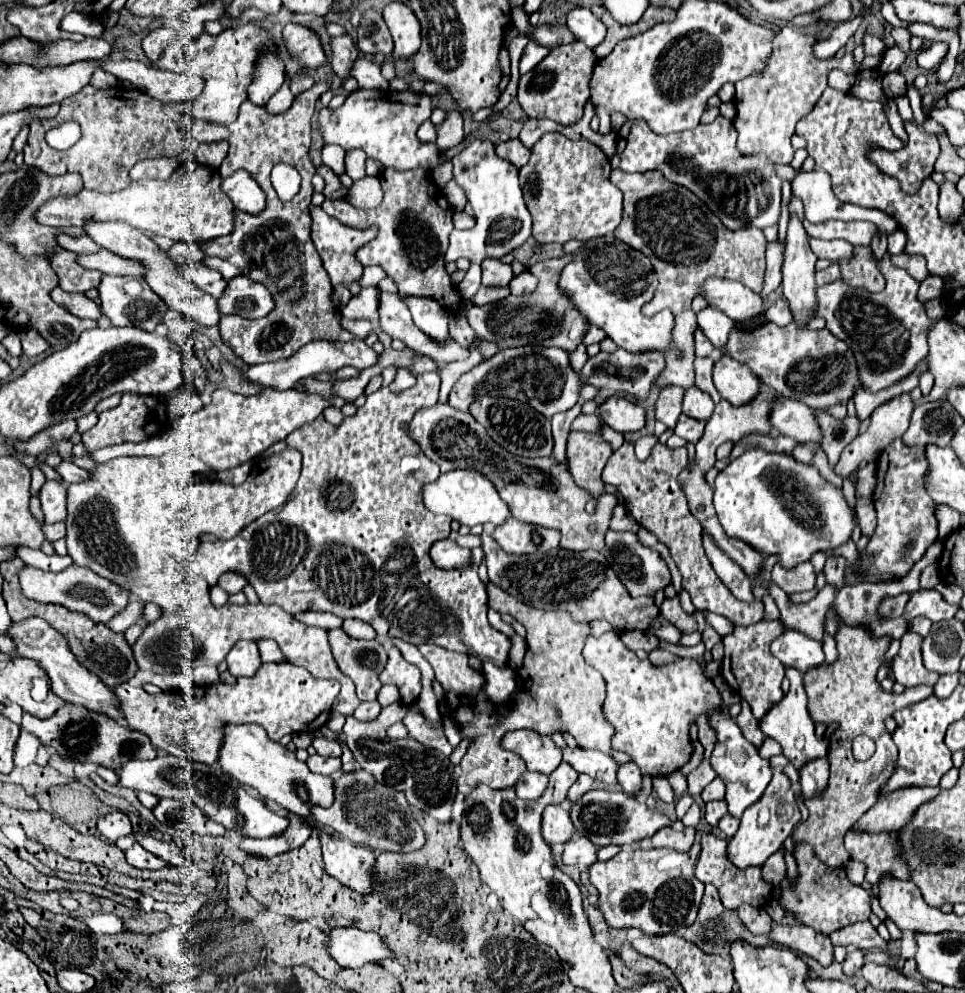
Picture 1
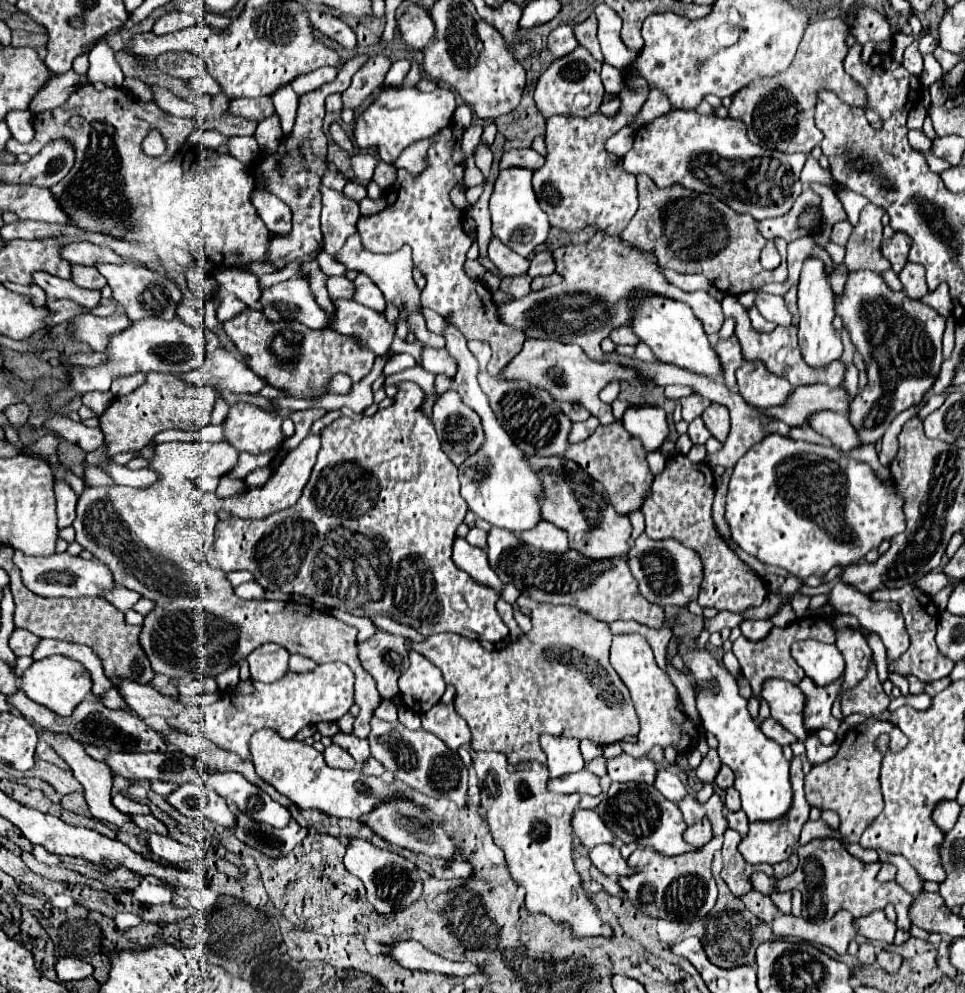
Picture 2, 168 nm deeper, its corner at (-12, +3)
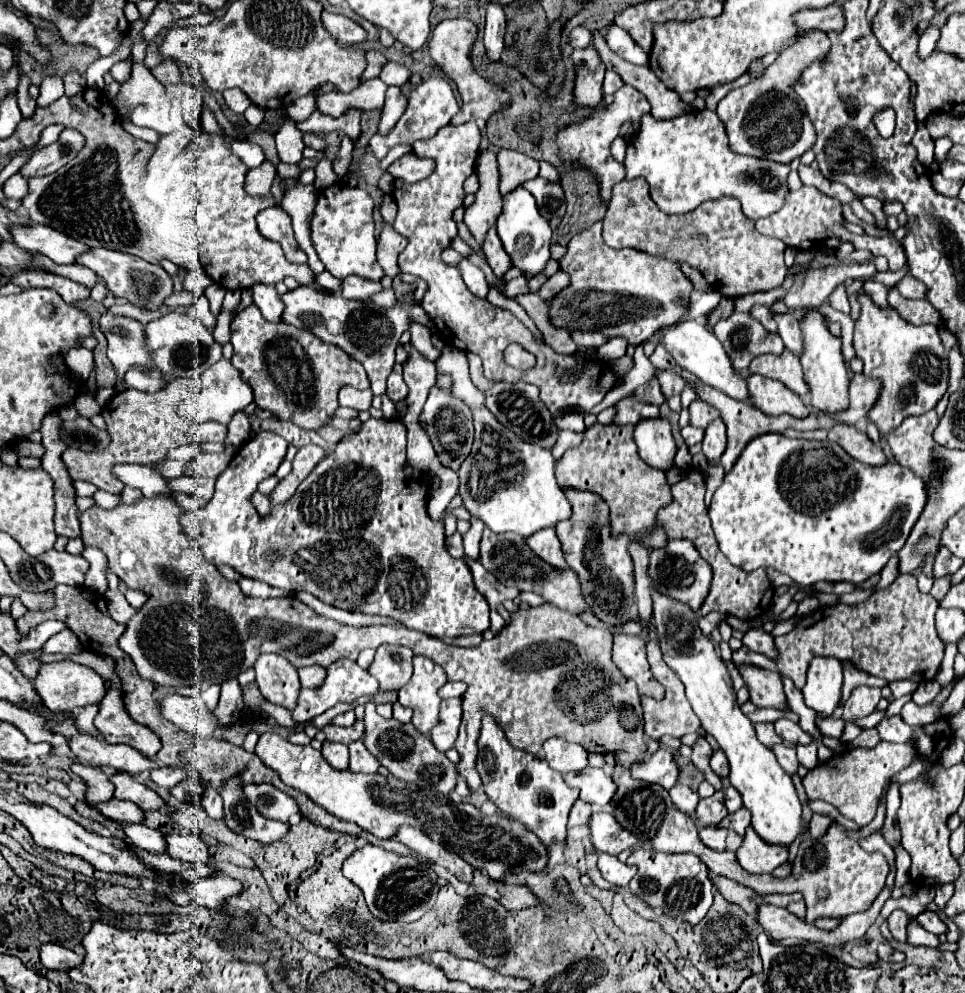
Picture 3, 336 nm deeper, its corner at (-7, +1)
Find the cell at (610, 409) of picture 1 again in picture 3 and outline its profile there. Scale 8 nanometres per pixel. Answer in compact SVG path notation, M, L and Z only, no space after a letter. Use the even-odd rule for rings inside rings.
M664 418L640 420L634 428L634 442L640 458L654 468L668 470L676 454L676 442L670 434L670 424Z

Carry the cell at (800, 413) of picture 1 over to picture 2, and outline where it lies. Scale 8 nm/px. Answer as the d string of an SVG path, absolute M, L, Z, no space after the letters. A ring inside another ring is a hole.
M819 412L809 418L809 426L817 430L819 434L831 438L833 446L841 448L843 452L849 452L857 446L861 446L861 438L857 438L857 430L853 430L847 414L837 412Z

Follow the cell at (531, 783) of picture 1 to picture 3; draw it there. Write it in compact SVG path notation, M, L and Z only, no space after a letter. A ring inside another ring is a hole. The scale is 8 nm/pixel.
M590 766L580 772L568 772L564 776L564 782L580 790L580 800L598 806L606 806L616 790L616 784L612 782L612 776L606 770Z

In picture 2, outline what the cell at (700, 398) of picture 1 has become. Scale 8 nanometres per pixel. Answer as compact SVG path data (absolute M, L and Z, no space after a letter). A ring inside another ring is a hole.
M711 404L711 406L703 412L701 418L703 418L707 430L711 432L711 436L717 438L719 442L725 442L725 438L727 438L727 434L729 434L729 410L725 410L725 406Z

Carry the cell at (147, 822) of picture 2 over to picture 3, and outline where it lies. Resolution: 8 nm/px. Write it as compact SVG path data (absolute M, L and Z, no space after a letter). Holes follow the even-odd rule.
M112 798L110 804L104 804L102 814L116 822L140 822L140 824L144 822L144 812L136 804L120 802L116 798Z

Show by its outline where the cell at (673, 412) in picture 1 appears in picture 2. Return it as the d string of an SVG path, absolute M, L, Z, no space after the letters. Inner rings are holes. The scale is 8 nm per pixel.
M691 394L691 396L687 396L687 398L681 400L681 406L683 406L683 420L691 422L691 420L699 418L703 414L703 410L707 406L711 406L711 402L705 400L705 398L701 398L701 396L697 396L697 394Z

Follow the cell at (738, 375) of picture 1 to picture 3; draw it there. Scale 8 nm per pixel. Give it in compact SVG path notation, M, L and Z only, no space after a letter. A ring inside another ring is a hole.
M750 374L746 378L746 386L750 402L768 416L790 414L796 418L806 418L810 414L806 404L778 380L770 380L760 374Z

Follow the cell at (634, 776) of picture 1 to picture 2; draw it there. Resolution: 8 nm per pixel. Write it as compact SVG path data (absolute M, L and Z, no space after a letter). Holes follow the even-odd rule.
M659 770L657 774L657 780L655 780L655 788L665 796L669 798L671 802L679 802L685 798L687 794L687 788L685 784L681 782L681 778L669 770Z

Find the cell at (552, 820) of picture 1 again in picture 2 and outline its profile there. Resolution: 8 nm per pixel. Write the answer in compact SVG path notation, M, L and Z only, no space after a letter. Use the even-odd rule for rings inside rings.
M597 810L575 812L571 826L573 826L573 834L577 838L581 838L583 846L589 850L597 844L613 844L615 842L615 836L605 826L605 822L601 822L601 816L597 814Z

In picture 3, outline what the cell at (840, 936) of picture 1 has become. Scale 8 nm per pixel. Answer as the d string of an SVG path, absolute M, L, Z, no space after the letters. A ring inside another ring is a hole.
M894 910L894 912L886 918L888 928L890 928L894 940L906 942L906 924L908 924L908 920L910 920L910 916L908 916L904 910Z

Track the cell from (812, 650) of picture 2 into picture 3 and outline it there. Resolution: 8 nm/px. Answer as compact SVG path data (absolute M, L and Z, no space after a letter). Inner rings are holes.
M814 656L808 668L808 680L802 688L804 700L818 716L830 716L840 704L842 664L832 656Z

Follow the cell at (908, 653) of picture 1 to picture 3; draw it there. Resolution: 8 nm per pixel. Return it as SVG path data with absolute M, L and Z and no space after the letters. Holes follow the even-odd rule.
M898 576L888 588L874 592L866 602L848 606L826 606L800 618L792 632L786 636L776 636L774 644L778 656L772 660L764 654L756 654L742 646L732 652L734 664L758 666L764 670L778 672L790 678L796 688L804 688L808 660L812 656L834 656L840 660L850 660L864 672L880 676L888 682L912 680L924 682L936 676L938 666L944 656L944 644L934 630L934 612L938 602L930 594L922 594L916 586L916 576Z

